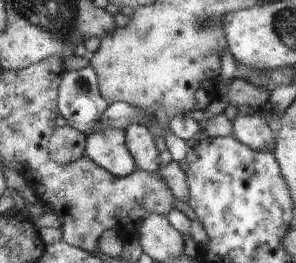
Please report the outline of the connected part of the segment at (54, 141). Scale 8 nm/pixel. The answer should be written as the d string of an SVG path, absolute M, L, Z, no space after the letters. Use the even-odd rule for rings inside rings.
M66 125L50 136L48 150L53 161L66 165L85 157L85 141L82 132Z

